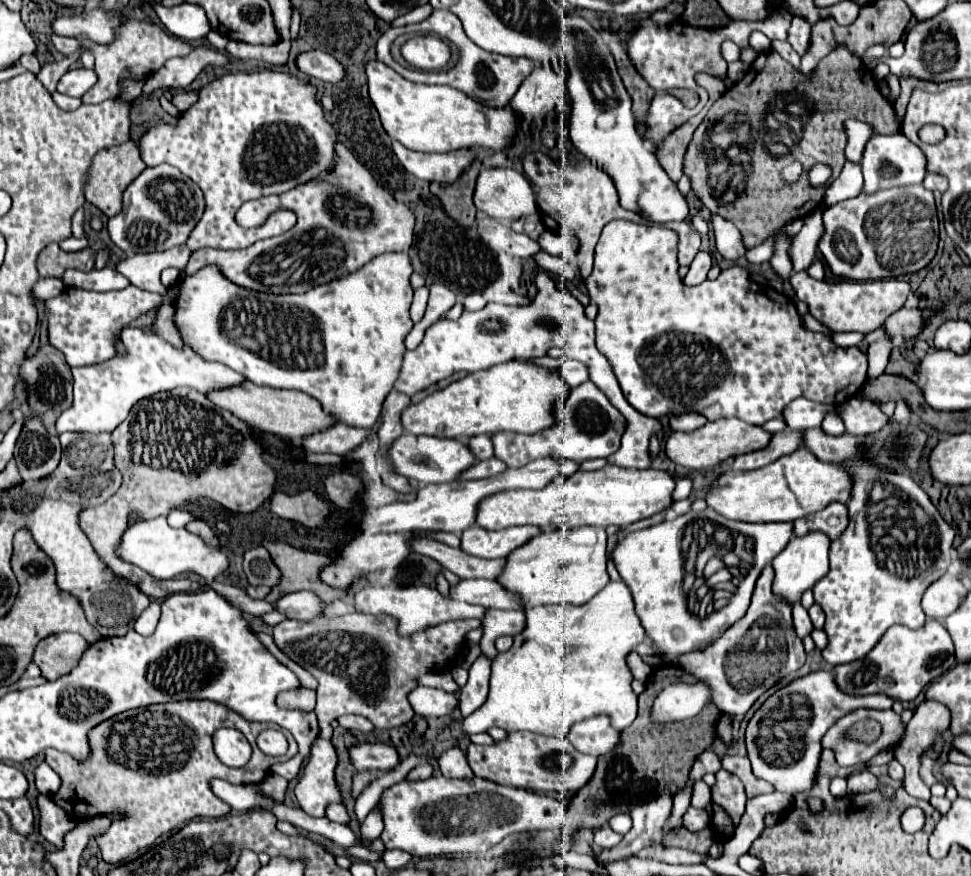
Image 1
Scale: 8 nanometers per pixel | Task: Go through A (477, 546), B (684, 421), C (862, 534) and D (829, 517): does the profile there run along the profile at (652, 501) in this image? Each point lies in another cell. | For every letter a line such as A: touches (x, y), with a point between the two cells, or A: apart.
A: touches (507, 527)
B: apart
C: apart
D: apart

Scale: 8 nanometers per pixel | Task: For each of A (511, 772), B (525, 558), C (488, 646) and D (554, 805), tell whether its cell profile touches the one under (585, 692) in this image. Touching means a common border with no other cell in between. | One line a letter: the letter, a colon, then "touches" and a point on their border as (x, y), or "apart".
A: touches (537, 733)
B: touches (567, 603)
C: touches (525, 624)
D: apart

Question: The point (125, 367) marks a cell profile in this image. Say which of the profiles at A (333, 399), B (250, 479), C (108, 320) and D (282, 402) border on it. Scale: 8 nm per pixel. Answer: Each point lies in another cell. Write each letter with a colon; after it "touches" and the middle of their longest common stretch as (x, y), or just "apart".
A: touches (214, 361)
B: touches (157, 395)
C: touches (95, 363)
D: touches (225, 386)

